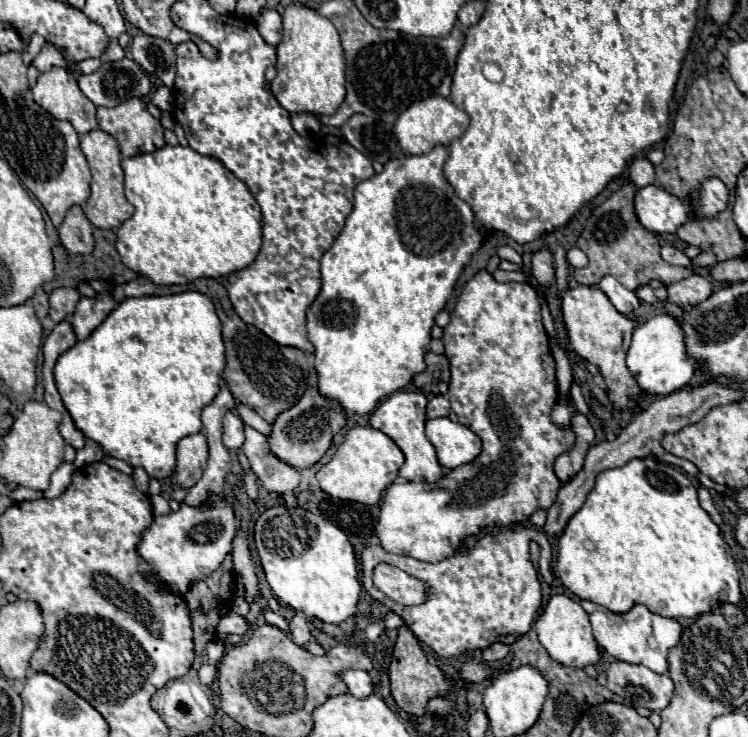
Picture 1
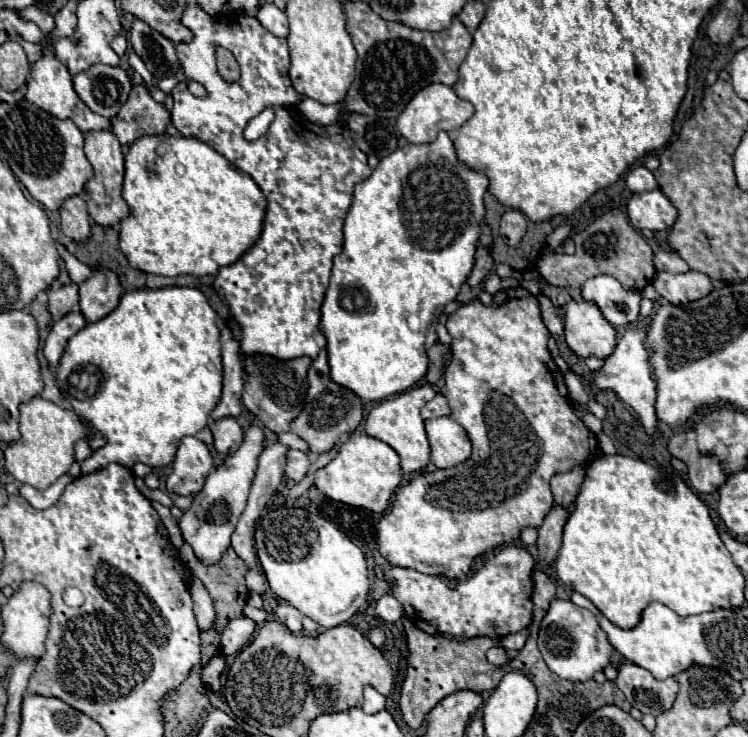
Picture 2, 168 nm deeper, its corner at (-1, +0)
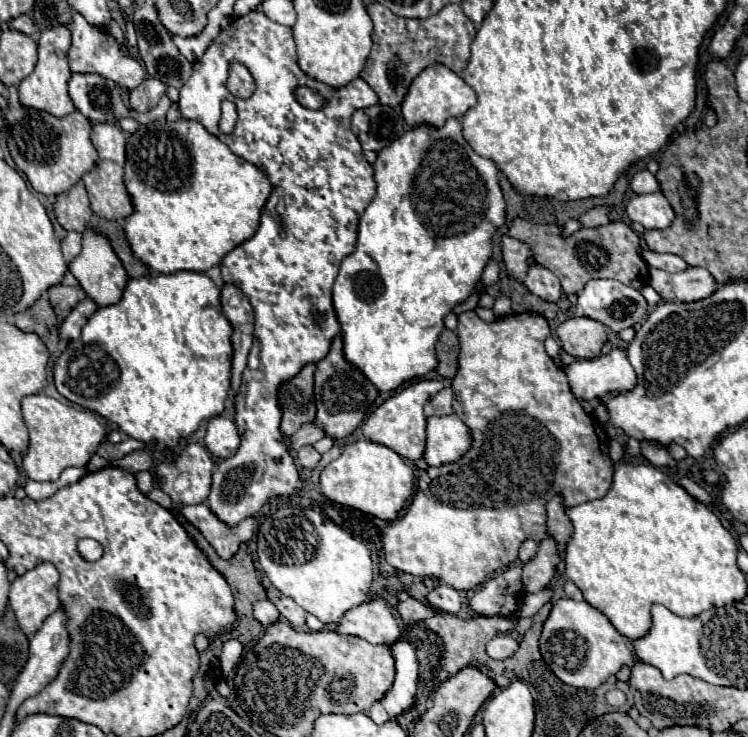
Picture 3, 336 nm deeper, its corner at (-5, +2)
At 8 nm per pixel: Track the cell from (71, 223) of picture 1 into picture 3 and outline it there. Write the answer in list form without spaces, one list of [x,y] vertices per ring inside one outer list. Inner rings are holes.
[[[77,183],[67,193],[59,193],[55,201],[55,217],[59,225],[67,231],[83,233],[89,229],[93,211],[83,183]]]

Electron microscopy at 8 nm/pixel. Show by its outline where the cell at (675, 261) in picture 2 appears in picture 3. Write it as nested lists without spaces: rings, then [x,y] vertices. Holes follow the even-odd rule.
[[[651,249],[643,251],[643,259],[647,261],[649,267],[655,267],[655,269],[663,269],[663,271],[669,271],[669,273],[677,273],[677,271],[683,271],[687,269],[689,265],[677,257],[677,255],[671,255],[671,253],[655,253]]]

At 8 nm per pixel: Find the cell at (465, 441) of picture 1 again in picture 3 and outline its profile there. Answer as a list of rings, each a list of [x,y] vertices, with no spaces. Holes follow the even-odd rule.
[[[457,415],[427,419],[425,461],[431,467],[459,461],[471,449],[471,431]]]

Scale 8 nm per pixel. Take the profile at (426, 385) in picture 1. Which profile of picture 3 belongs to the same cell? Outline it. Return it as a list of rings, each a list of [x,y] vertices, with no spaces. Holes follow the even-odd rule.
[[[443,329],[437,341],[437,375],[443,379],[453,379],[457,371],[457,355],[459,355],[459,341],[455,331]]]

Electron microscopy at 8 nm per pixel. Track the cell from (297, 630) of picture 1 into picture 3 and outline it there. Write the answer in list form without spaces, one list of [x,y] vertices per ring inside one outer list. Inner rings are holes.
[[[281,595],[281,597],[279,597],[279,601],[277,601],[275,605],[277,605],[277,609],[279,609],[281,617],[285,617],[293,627],[305,627],[307,611],[305,611],[305,609],[301,609],[293,599],[289,599],[289,597]]]

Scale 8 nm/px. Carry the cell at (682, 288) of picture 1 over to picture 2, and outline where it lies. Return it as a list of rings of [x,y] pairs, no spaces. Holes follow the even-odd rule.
[[[687,271],[681,275],[655,273],[651,285],[663,299],[667,299],[673,305],[697,301],[697,299],[709,295],[713,289],[711,279],[699,271]]]

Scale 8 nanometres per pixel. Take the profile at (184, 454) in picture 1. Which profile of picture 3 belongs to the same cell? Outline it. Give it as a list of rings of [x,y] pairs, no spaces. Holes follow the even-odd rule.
[[[189,443],[165,475],[157,475],[161,489],[183,505],[203,503],[209,495],[213,459],[205,445]]]

